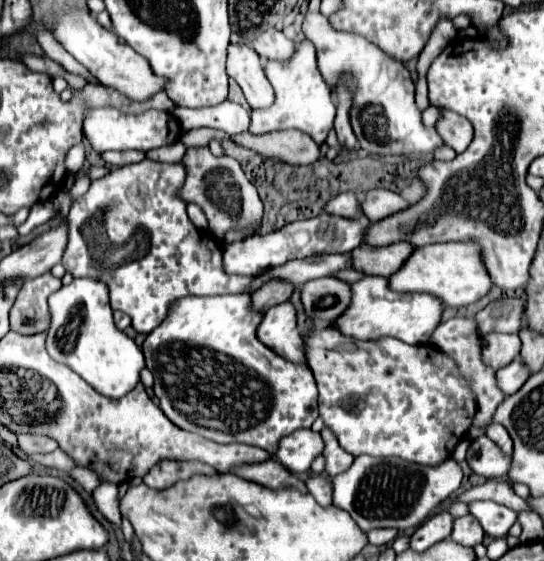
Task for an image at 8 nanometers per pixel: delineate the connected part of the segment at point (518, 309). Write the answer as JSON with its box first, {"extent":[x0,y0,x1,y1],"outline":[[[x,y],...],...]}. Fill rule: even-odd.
{"extent":[478,297,526,335],"outline":[[[512,297],[512,299],[496,299],[486,305],[478,315],[478,327],[486,335],[490,331],[500,333],[518,333],[524,327],[524,313],[526,313],[526,299]]]}

